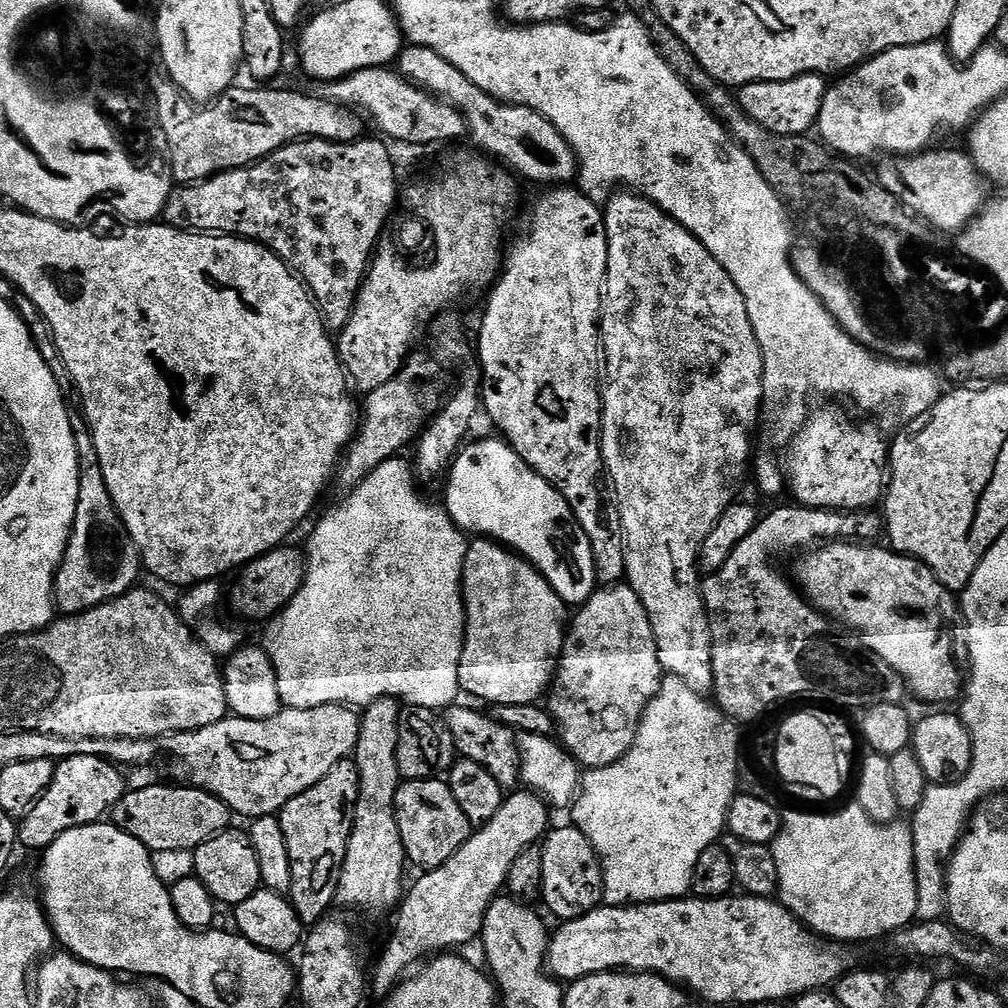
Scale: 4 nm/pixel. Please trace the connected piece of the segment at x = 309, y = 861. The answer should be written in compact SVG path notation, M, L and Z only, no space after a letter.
M351 759L344 760L322 782L310 786L298 798L286 802L286 806L278 813L282 832L286 834L286 850L290 850L290 874L292 875L292 890L290 899L298 914L300 921L306 926L315 926L329 915L332 904L337 903L336 890L340 887L340 875L344 869L344 857L342 855L342 837L346 832L346 820L344 824L344 811L355 809L360 797L360 775L355 763Z

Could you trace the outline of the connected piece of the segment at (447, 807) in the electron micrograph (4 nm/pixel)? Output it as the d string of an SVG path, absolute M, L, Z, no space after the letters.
M440 778L404 780L396 795L396 817L407 863L417 864L420 870L431 870L450 862L474 831L450 786Z

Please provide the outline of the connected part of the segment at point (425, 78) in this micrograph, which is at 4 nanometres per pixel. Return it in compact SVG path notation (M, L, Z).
M405 47L398 57L398 71L420 88L453 104L464 115L470 140L472 136L477 144L473 145L506 165L517 177L525 176L536 184L544 184L540 186L562 186L577 179L578 165L570 142L566 142L566 138L554 130L554 122L538 114L538 110L491 96L470 82L458 66L446 62L442 54L429 48Z

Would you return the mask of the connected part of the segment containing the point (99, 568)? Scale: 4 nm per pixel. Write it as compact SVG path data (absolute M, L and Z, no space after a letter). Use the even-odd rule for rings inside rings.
M80 410L69 411L68 417L74 430L80 467L78 506L64 557L56 571L54 595L61 613L75 614L84 612L87 608L96 608L137 587L139 580L136 579L142 573L142 561L140 547L134 538L130 538L106 486L88 420Z

